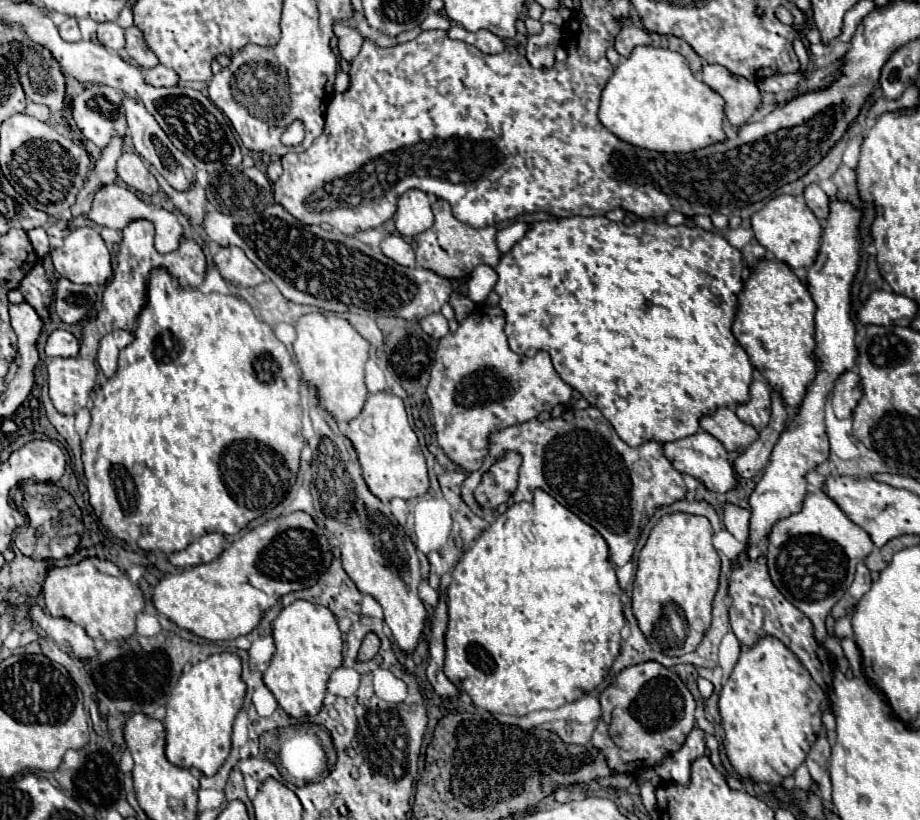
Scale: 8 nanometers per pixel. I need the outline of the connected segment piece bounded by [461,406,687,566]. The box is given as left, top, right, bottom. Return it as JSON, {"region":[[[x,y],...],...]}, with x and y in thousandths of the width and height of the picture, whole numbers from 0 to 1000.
{"region":[[[640,495],[636,500],[616,500],[612,507],[595,515],[575,512],[538,529],[525,571],[510,578],[501,593],[501,605],[514,627],[518,627],[514,598],[523,588],[525,576],[551,551],[566,556],[560,612],[579,612],[579,600],[584,595],[592,598],[658,656],[662,683],[668,690],[679,690],[686,683],[697,646],[710,627],[718,617],[745,610],[747,600],[742,580],[729,571],[718,541],[703,539],[692,546],[682,544],[655,505],[647,495]]]}

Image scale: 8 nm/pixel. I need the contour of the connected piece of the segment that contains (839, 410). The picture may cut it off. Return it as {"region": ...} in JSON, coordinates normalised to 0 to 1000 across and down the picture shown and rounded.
{"region":[[[927,451],[916,454],[916,459],[912,459],[912,463],[908,466],[908,473],[905,473],[908,507],[923,510],[936,485],[938,485],[938,473],[936,473],[934,456]]]}

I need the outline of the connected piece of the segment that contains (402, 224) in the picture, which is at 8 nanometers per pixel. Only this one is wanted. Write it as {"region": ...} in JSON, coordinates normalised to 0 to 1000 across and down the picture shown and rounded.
{"region":[[[445,232],[438,239],[434,239],[429,276],[434,285],[440,290],[447,290],[466,280],[471,276],[468,241],[455,232]]]}

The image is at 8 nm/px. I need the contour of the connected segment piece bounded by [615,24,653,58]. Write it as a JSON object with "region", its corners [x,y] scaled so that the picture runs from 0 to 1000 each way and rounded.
{"region":[[[688,29],[686,32],[677,32],[675,39],[668,46],[668,61],[677,71],[682,71],[690,56],[705,56],[705,54],[710,54],[705,39],[699,37],[699,34],[692,34]]]}

